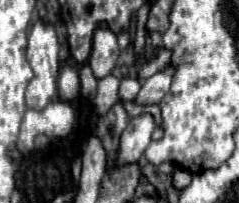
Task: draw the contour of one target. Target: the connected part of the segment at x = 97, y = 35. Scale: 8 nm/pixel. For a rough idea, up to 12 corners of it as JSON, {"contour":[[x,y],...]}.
{"contour":[[95,29],[89,67],[107,77],[119,57],[117,37]]}

